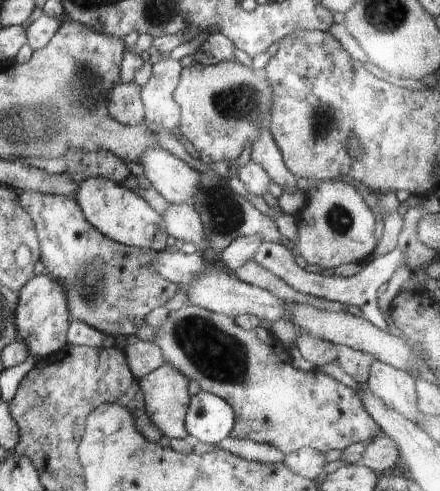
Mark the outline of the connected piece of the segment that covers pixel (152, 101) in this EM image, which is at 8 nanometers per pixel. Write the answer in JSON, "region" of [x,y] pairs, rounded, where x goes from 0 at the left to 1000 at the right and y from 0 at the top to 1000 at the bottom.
{"region":[[[389,116],[359,118],[348,124],[343,159],[318,181],[320,204],[327,216],[327,242],[334,242],[341,251],[366,253],[366,257],[380,261],[391,273],[393,263],[405,259],[409,246],[409,220],[393,200],[393,185],[407,171],[411,149],[414,136],[407,124]]]}

